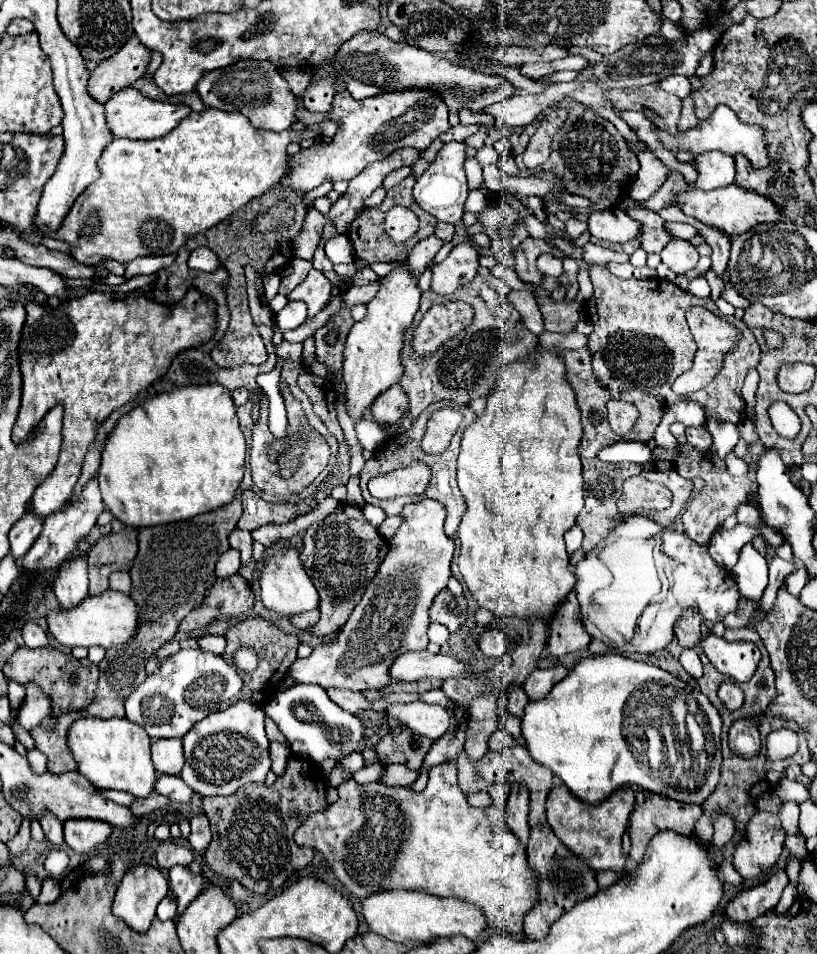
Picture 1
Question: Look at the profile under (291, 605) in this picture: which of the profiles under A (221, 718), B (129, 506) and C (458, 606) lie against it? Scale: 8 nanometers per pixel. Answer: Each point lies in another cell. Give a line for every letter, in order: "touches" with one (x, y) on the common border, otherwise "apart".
A: apart
B: apart
C: apart

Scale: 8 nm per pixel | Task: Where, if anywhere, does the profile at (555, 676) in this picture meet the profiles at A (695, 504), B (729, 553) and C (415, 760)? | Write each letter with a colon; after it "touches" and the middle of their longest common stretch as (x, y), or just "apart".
A: apart
B: apart
C: apart

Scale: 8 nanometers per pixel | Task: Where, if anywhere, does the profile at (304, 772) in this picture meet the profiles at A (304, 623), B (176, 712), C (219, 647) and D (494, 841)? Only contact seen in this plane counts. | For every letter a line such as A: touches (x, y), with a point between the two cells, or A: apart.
A: apart
B: apart
C: apart
D: touches (299, 825)

